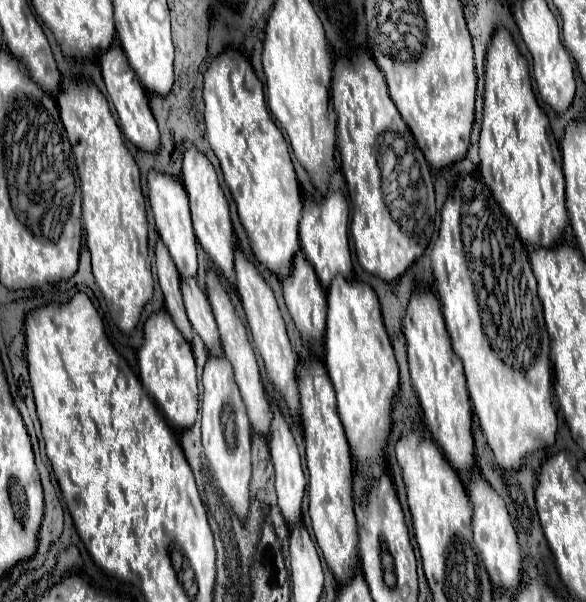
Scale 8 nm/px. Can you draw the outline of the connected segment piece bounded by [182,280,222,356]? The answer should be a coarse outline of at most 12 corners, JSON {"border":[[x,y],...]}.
{"border":[[182,280],[186,314],[212,356],[222,352],[216,320],[196,280]]}

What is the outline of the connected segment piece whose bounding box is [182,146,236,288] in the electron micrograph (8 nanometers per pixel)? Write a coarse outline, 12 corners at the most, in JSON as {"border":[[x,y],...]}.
{"border":[[186,146],[194,234],[234,288],[234,232],[214,166]]}

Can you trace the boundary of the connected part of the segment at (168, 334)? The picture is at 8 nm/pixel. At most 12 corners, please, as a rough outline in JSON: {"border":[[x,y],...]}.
{"border":[[166,310],[138,350],[142,386],[176,430],[200,396],[190,344]]}

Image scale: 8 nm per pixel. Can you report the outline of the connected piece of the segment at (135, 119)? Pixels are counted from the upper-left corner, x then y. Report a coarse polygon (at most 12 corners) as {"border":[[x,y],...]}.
{"border":[[122,50],[100,54],[126,140],[156,152],[160,132]]}

